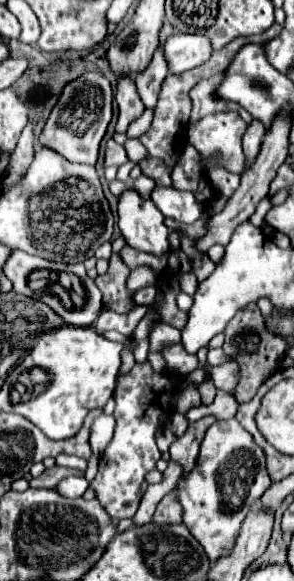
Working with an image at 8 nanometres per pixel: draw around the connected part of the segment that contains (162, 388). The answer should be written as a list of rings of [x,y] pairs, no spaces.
[[[150,362],[134,364],[134,368],[126,374],[118,374],[116,390],[114,390],[114,418],[116,418],[116,430],[102,454],[102,462],[98,466],[96,478],[90,482],[90,488],[96,492],[98,502],[102,502],[102,508],[112,516],[112,518],[132,518],[138,510],[142,490],[140,484],[144,482],[144,476],[156,468],[156,462],[160,460],[160,450],[156,448],[156,432],[160,426],[164,426],[174,408],[176,396],[194,386],[198,388],[208,380],[208,374],[202,368],[196,368],[194,372],[186,376],[172,374],[170,370],[164,372],[154,372]]]

